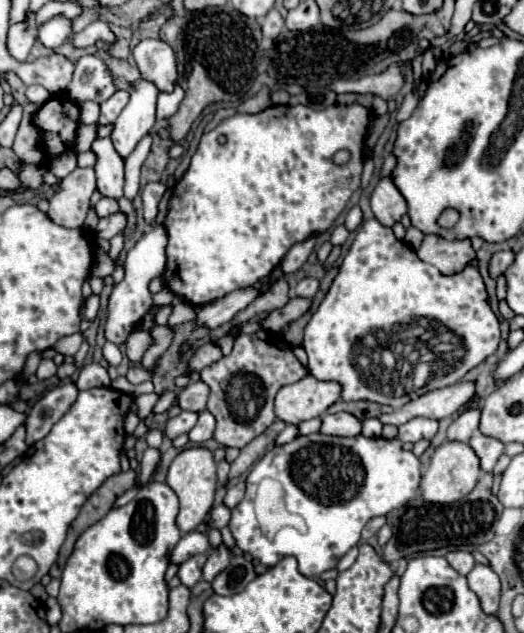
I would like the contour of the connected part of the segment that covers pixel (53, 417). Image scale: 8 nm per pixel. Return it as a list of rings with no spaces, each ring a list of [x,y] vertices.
[[[65,383],[47,391],[27,415],[27,445],[33,445],[43,439],[51,431],[51,427],[71,409],[77,395],[79,389],[75,383]]]

